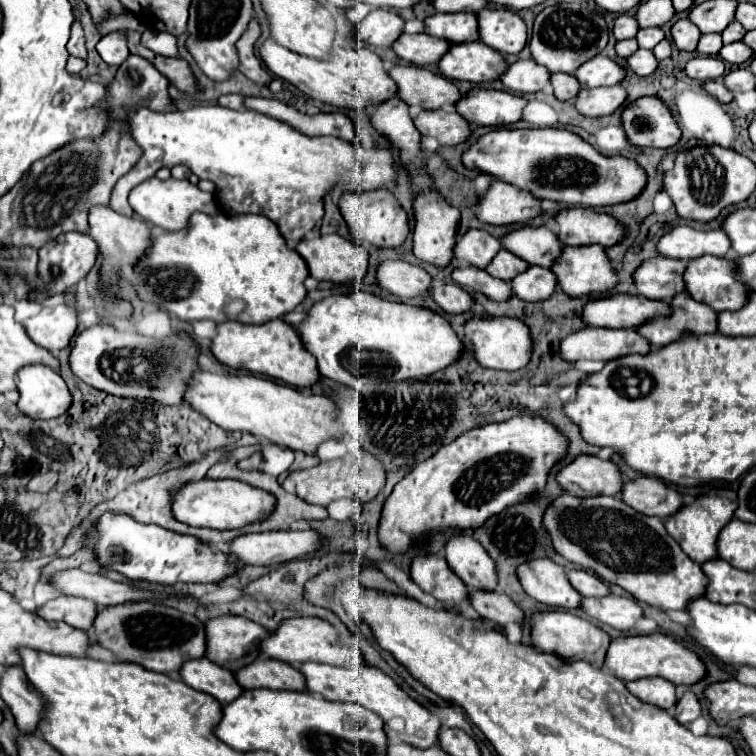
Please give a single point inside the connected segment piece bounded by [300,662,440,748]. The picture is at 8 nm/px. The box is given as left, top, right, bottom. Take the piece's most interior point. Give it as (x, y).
(405, 720)

